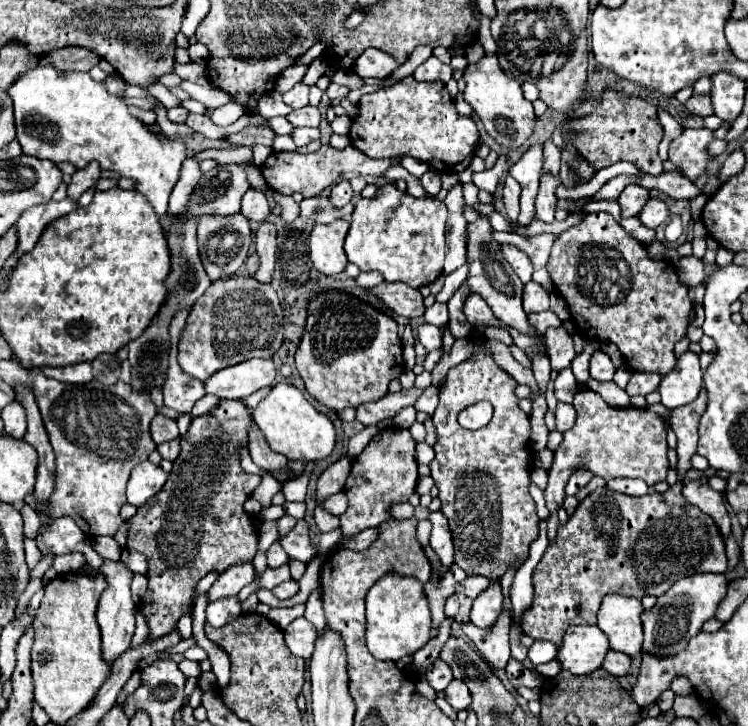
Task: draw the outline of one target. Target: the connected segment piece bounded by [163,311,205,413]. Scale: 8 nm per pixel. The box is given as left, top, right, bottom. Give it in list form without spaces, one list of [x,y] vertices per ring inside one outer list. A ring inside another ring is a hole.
[[[181,311],[177,319],[171,323],[171,353],[169,353],[169,371],[167,371],[167,381],[163,385],[163,397],[165,405],[179,411],[179,413],[189,413],[193,403],[205,395],[203,383],[191,375],[187,375],[179,365],[177,365],[177,339],[179,331],[185,325],[189,311]]]

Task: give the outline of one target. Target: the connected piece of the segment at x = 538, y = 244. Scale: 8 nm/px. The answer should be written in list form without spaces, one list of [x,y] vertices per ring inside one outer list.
[[[494,231],[493,238],[499,244],[513,245],[519,251],[523,251],[535,267],[533,281],[541,283],[549,293],[553,291],[553,281],[549,279],[545,263],[547,263],[547,257],[549,257],[549,249],[555,241],[555,235],[541,233],[541,235],[535,235],[535,237],[523,237],[523,235],[517,235],[517,233]]]

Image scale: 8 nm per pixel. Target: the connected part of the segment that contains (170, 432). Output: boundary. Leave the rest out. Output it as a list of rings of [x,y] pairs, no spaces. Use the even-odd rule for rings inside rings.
[[[157,413],[153,417],[153,423],[151,423],[151,437],[155,443],[163,443],[163,441],[171,441],[171,439],[179,437],[177,423],[173,419]]]

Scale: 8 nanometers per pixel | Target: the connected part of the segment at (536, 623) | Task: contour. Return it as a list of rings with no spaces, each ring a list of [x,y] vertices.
[[[701,389],[699,397],[693,403],[671,411],[669,423],[679,441],[677,443],[679,479],[675,487],[669,487],[665,493],[649,493],[641,497],[623,495],[605,487],[595,489],[589,497],[585,497],[579,503],[577,511],[569,517],[569,521],[559,527],[557,539],[547,547],[543,559],[535,567],[533,573],[535,599],[521,619],[523,633],[527,633],[533,639],[551,641],[553,645],[561,647],[567,627],[595,625],[601,599],[609,593],[619,593],[623,597],[637,597],[637,599],[643,599],[645,595],[661,597],[681,577],[689,577],[695,573],[725,573],[727,555],[717,525],[705,513],[697,511],[697,507],[685,503],[685,497],[681,495],[681,477],[687,469],[691,469],[689,459],[697,449],[697,427],[701,415],[705,413],[705,407],[707,407],[707,391]]]

